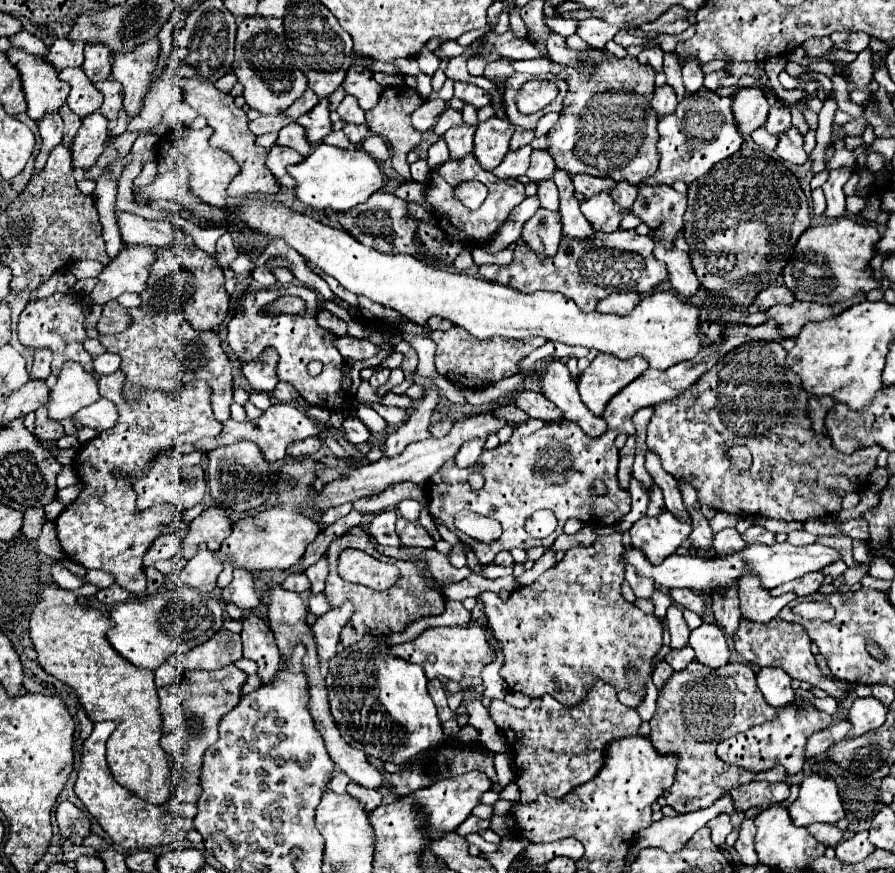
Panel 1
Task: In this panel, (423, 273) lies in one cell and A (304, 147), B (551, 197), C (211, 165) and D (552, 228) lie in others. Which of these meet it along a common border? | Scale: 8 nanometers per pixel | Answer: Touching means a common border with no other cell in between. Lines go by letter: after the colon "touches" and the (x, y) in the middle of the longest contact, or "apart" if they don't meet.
A: apart
B: apart
C: touches (200, 198)
D: apart

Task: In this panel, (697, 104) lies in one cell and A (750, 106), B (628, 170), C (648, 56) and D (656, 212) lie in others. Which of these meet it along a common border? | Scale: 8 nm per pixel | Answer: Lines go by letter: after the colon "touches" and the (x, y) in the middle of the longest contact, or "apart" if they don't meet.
A: touches (734, 117)
B: touches (656, 150)
C: apart
D: touches (657, 183)

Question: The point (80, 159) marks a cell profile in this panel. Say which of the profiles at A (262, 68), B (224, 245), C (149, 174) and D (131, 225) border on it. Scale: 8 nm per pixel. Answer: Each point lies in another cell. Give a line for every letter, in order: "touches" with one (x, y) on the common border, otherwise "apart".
A: apart
B: apart
C: apart
D: apart

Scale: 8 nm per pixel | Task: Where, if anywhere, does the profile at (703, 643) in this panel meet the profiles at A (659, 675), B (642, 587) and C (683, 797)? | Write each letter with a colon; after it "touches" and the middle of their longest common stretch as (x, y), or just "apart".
A: apart
B: apart
C: touches (708, 666)

